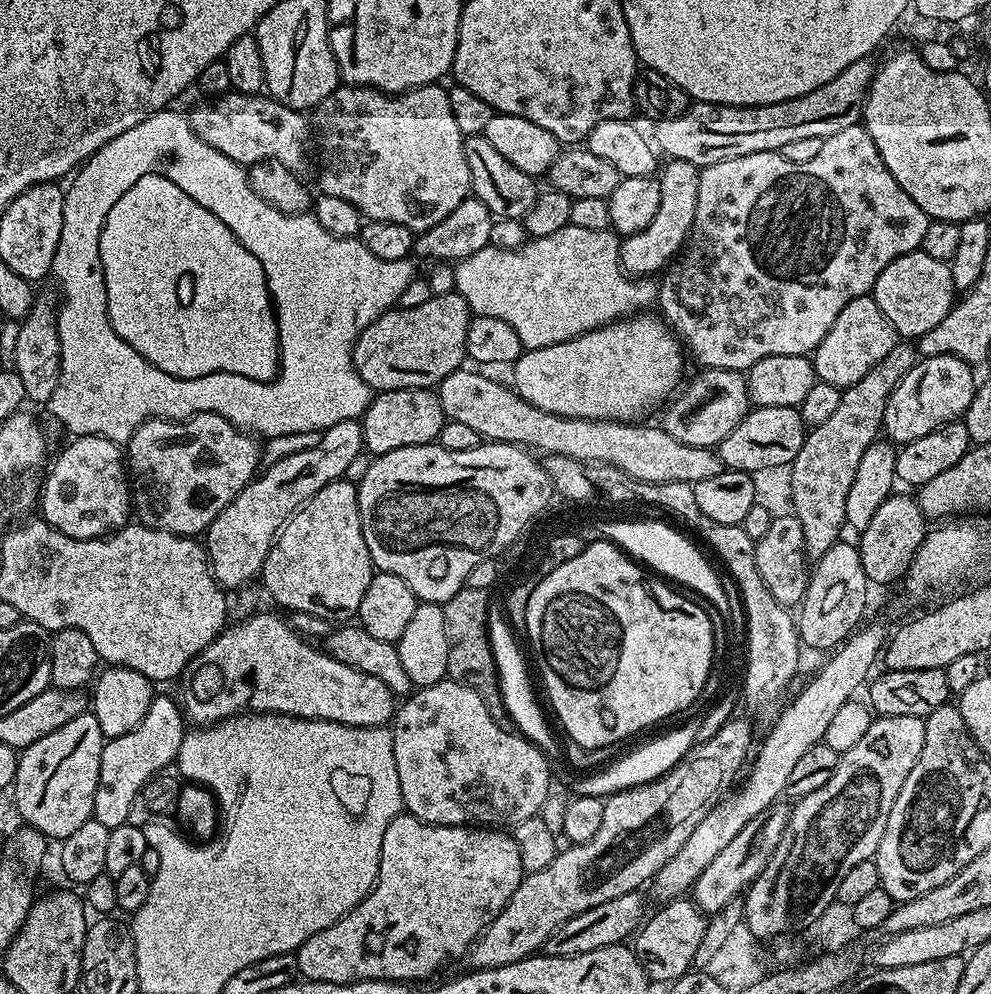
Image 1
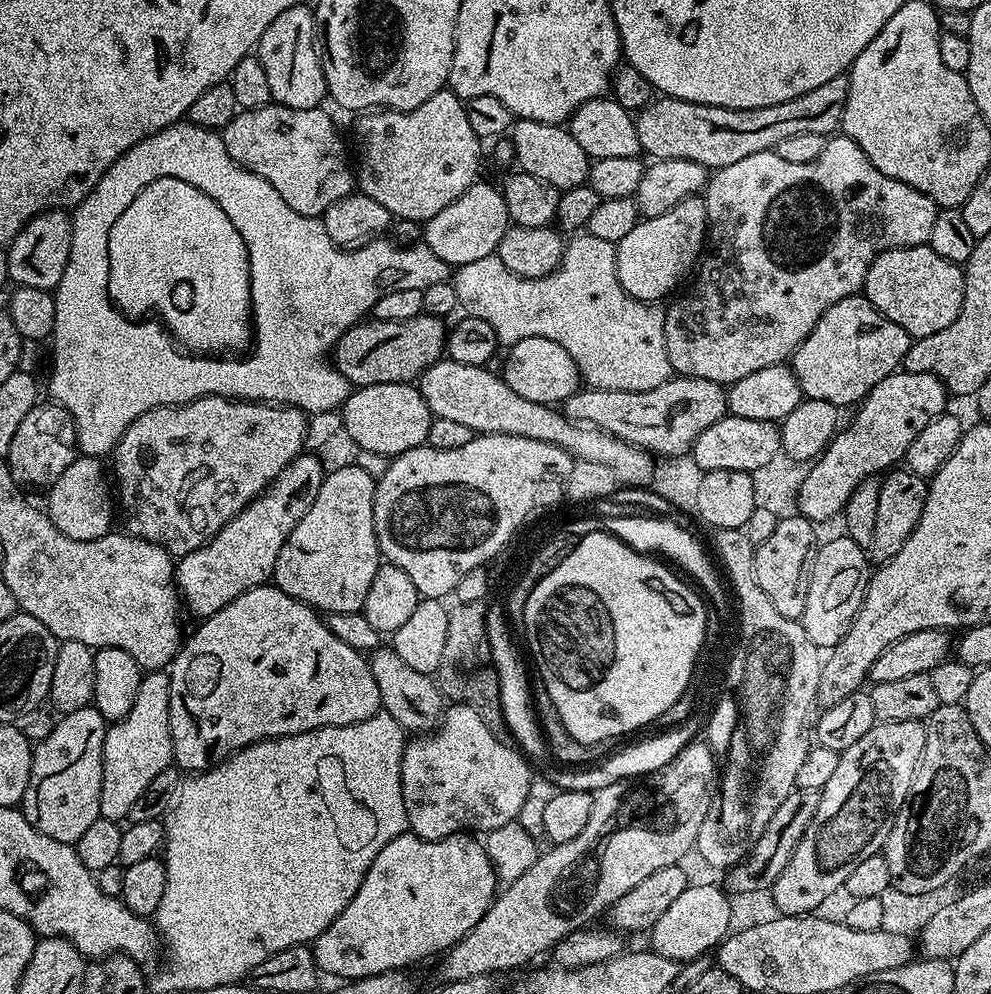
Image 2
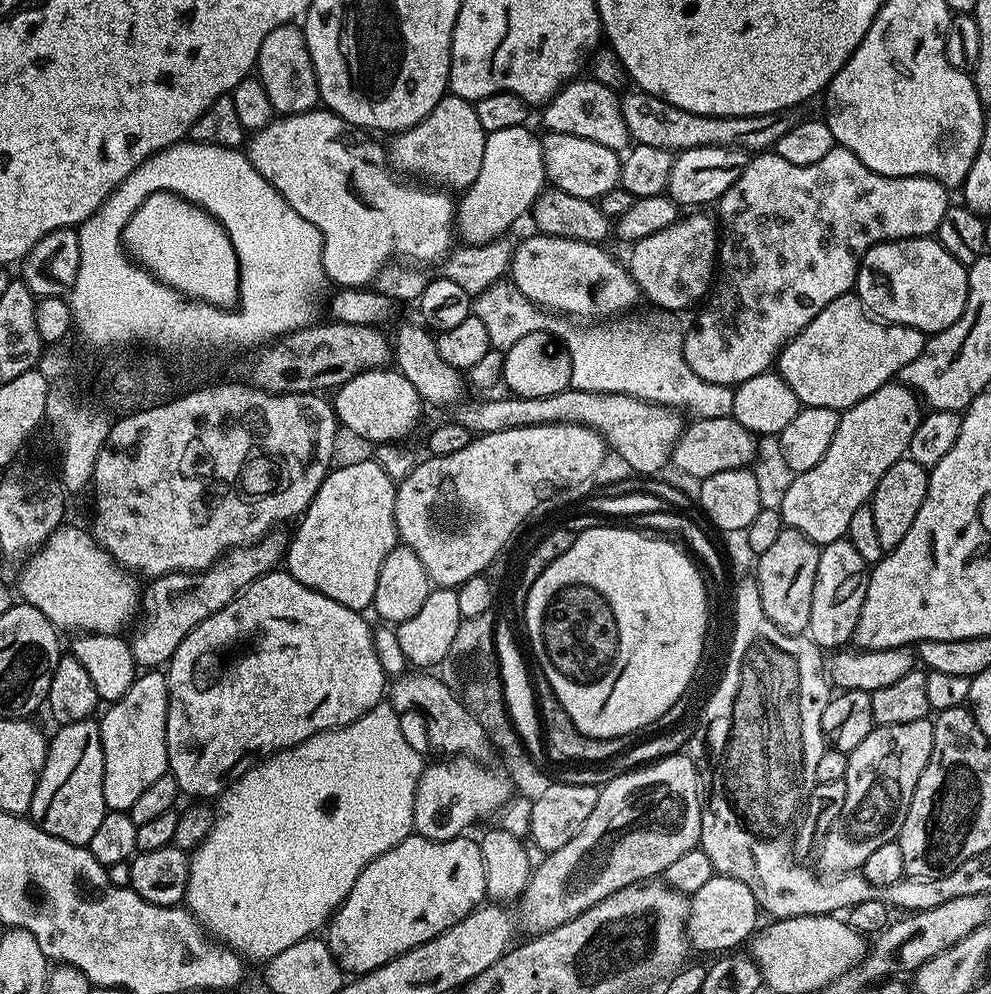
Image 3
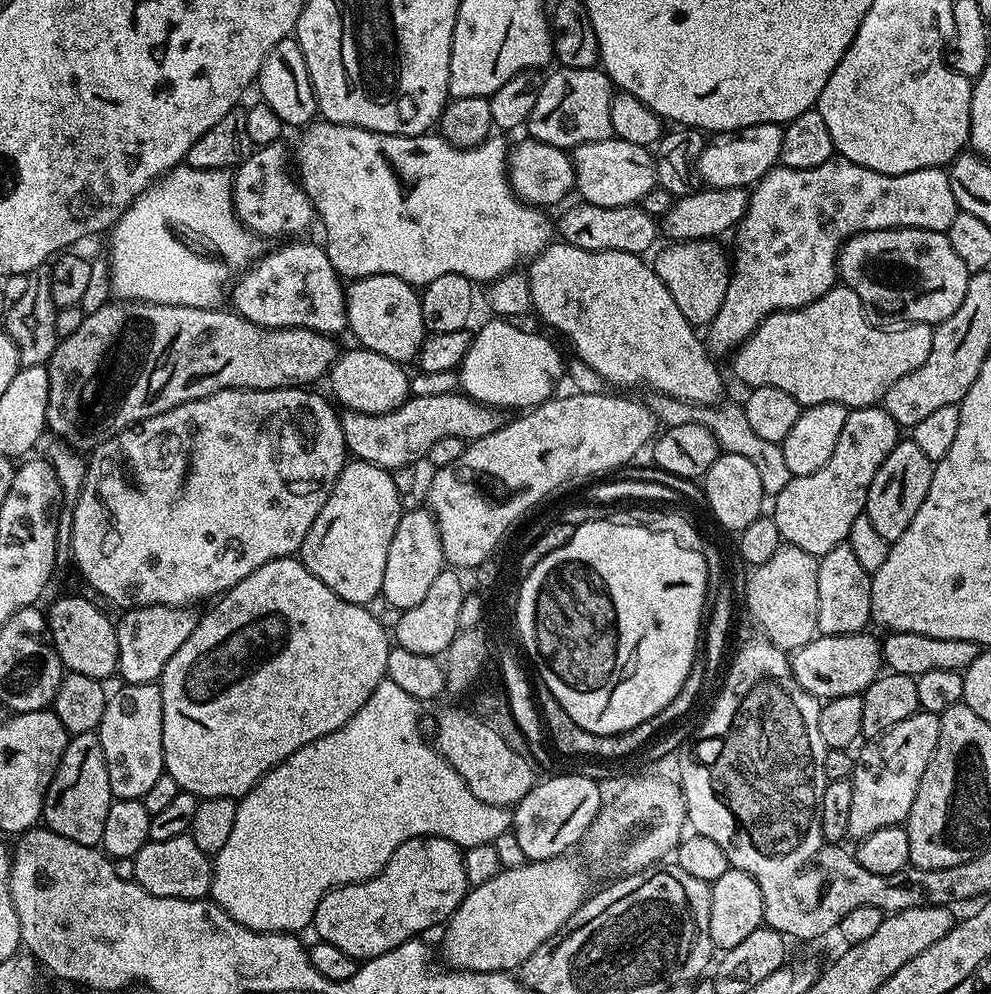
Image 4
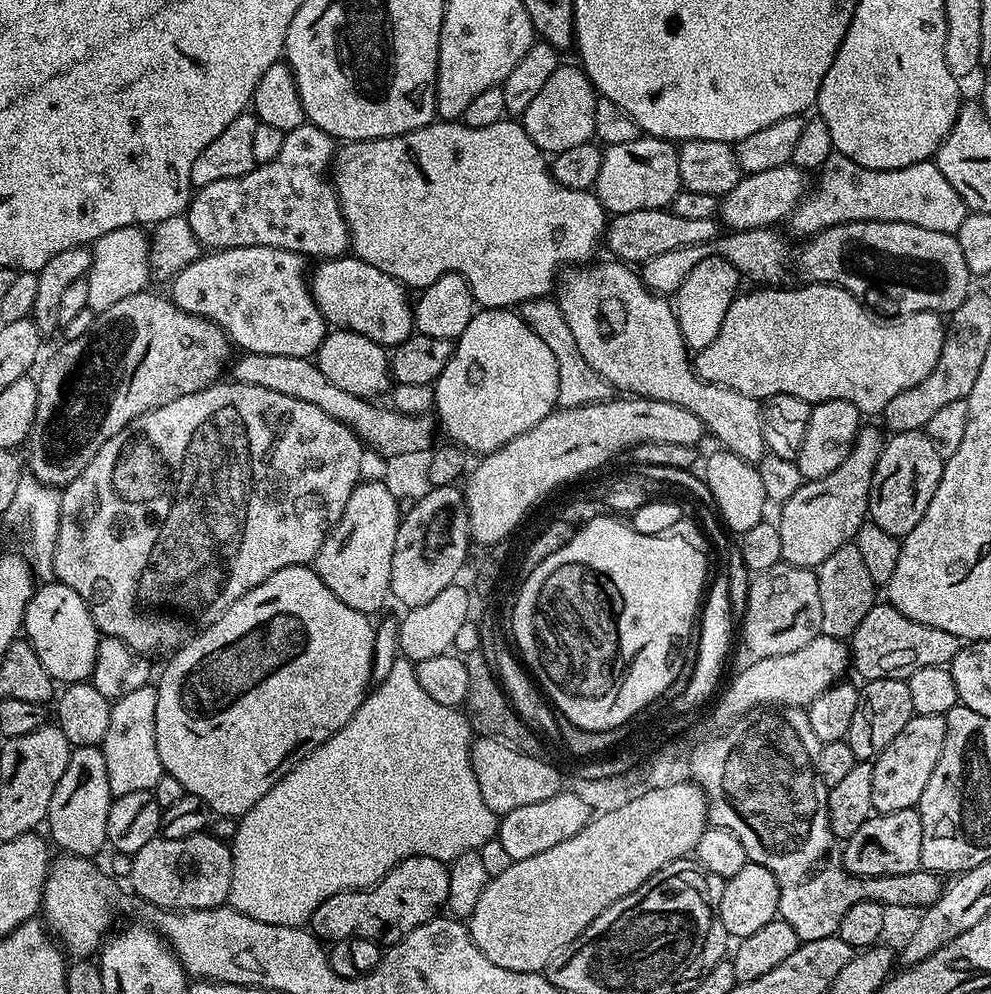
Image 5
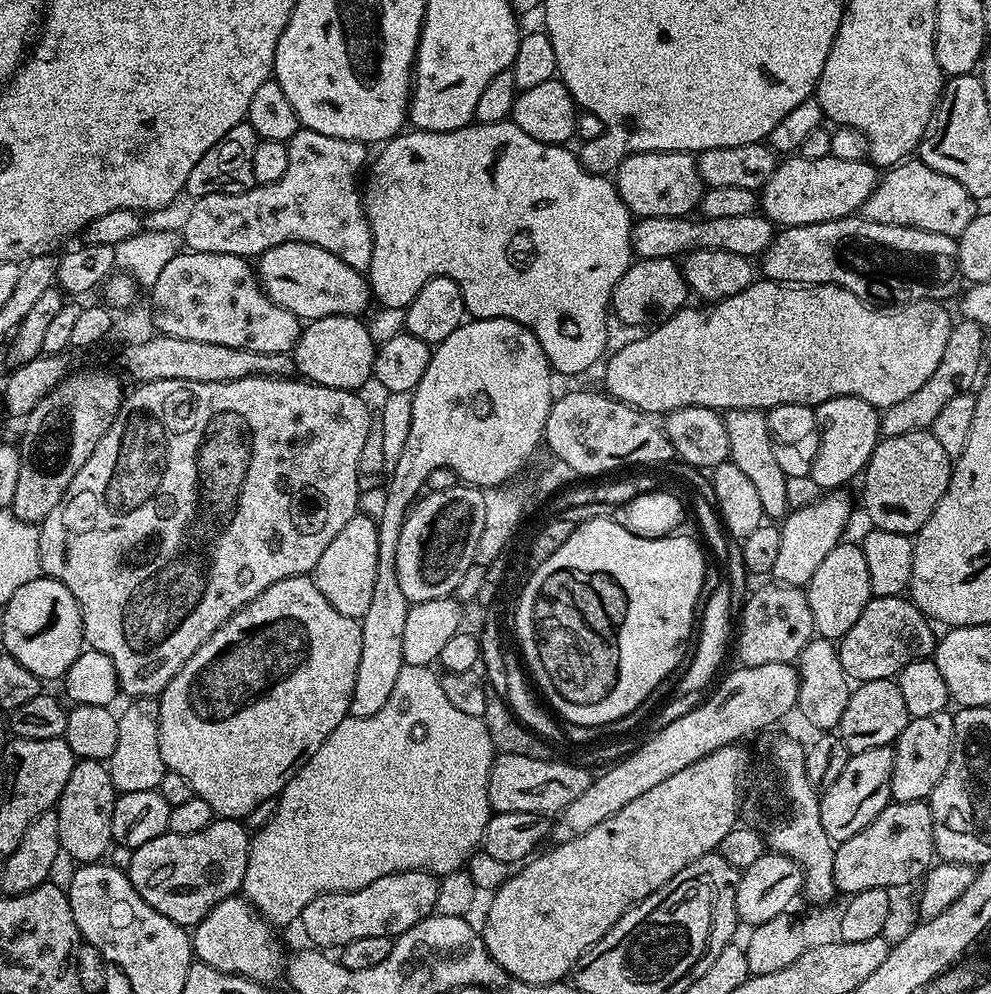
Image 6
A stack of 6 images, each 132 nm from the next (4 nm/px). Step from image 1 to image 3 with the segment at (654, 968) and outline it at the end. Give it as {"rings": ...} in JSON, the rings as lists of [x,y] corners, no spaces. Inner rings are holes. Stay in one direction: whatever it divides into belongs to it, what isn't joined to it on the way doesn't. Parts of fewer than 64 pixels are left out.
{"rings":[[[714,874],[706,886],[701,886],[697,892],[691,893],[688,901],[688,942],[693,949],[700,952],[716,952],[712,954],[724,954],[729,950],[736,950],[744,939],[751,937],[757,931],[756,916],[758,917],[758,905],[754,894],[750,894],[750,886],[746,882],[738,882],[738,878],[730,878]]]}

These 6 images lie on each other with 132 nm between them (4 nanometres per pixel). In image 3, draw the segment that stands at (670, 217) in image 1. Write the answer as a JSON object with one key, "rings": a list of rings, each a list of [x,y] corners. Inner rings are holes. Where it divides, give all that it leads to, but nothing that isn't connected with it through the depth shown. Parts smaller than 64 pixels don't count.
{"rings":[[[688,216],[685,218],[678,218],[670,226],[666,226],[666,230],[658,230],[658,234],[650,234],[650,238],[646,242],[648,248],[648,292],[646,288],[646,296],[649,296],[654,303],[660,308],[669,308],[670,311],[676,312],[679,308],[688,308],[691,304],[699,305],[701,301],[707,297],[710,289],[714,284],[714,277],[718,272],[718,224],[715,219],[712,220],[708,216]]]}

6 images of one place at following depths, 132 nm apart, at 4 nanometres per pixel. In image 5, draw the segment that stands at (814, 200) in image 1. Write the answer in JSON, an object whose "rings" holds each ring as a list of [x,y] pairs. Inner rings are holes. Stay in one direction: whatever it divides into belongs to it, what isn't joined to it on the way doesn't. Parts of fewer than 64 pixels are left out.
{"rings":[[[834,154],[818,170],[820,176],[816,185],[807,189],[800,205],[790,217],[790,225],[800,238],[811,238],[823,228],[835,224],[849,224],[855,220],[881,220],[882,222],[906,222],[914,226],[922,226],[922,230],[938,230],[939,232],[956,233],[958,226],[968,217],[968,207],[962,198],[958,198],[958,190],[946,182],[946,174],[938,170],[932,160],[923,160],[914,166],[895,168],[894,170],[874,170],[854,162],[850,158]]]}

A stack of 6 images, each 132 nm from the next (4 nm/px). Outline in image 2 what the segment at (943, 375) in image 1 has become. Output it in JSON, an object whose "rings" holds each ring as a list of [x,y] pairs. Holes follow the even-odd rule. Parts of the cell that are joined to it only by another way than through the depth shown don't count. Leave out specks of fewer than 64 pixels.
{"rings":[[[892,372],[860,401],[852,421],[845,423],[828,443],[827,450],[811,461],[805,471],[801,492],[798,494],[799,515],[821,522],[841,515],[854,490],[864,480],[887,473],[901,463],[910,450],[910,442],[922,434],[926,422],[938,418],[949,407],[950,393],[934,374]]]}

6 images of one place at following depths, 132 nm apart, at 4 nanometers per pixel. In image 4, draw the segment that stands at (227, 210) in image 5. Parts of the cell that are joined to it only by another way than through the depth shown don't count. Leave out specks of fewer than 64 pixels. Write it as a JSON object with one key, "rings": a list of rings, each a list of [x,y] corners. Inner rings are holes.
{"rings":[[[284,142],[259,145],[235,169],[232,178],[232,208],[236,212],[236,219],[261,238],[300,238],[318,220],[316,207],[294,175],[290,148]]]}

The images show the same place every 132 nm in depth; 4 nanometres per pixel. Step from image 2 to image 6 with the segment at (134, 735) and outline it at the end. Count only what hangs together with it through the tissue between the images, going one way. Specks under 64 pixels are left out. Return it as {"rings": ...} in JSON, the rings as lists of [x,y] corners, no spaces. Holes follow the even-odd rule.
{"rings":[[[141,696],[128,702],[118,716],[118,746],[114,754],[106,761],[106,767],[117,793],[159,789],[165,766],[162,754],[158,750],[158,722],[160,721],[159,699]]]}

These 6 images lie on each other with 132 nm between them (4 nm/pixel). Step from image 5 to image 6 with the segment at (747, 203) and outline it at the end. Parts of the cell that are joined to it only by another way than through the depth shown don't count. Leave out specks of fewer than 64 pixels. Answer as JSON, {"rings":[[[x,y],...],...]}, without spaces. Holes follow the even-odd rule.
{"rings":[[[833,154],[826,158],[802,158],[789,155],[777,163],[774,174],[758,192],[758,208],[773,225],[793,228],[818,222],[841,220],[843,216],[859,213],[866,198],[876,188],[878,169],[867,159],[847,160]]]}

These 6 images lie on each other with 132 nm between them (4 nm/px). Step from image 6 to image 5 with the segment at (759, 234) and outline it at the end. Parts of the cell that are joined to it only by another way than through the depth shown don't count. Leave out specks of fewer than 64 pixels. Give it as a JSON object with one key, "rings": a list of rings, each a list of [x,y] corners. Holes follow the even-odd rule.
{"rings":[[[651,208],[650,210],[634,210],[630,214],[615,214],[607,221],[603,243],[613,257],[632,266],[639,266],[644,261],[658,254],[666,254],[666,250],[678,250],[682,246],[695,244],[711,244],[718,235],[717,221],[706,218],[678,218],[668,208]]]}

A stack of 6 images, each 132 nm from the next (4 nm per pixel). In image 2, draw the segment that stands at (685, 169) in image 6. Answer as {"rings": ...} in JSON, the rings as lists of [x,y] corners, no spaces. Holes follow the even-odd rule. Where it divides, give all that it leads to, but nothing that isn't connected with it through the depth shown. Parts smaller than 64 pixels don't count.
{"rings":[[[517,119],[510,129],[510,143],[515,163],[520,163],[517,164],[519,171],[542,178],[542,182],[550,182],[550,186],[561,190],[576,188],[589,179],[590,158],[567,127]]]}

